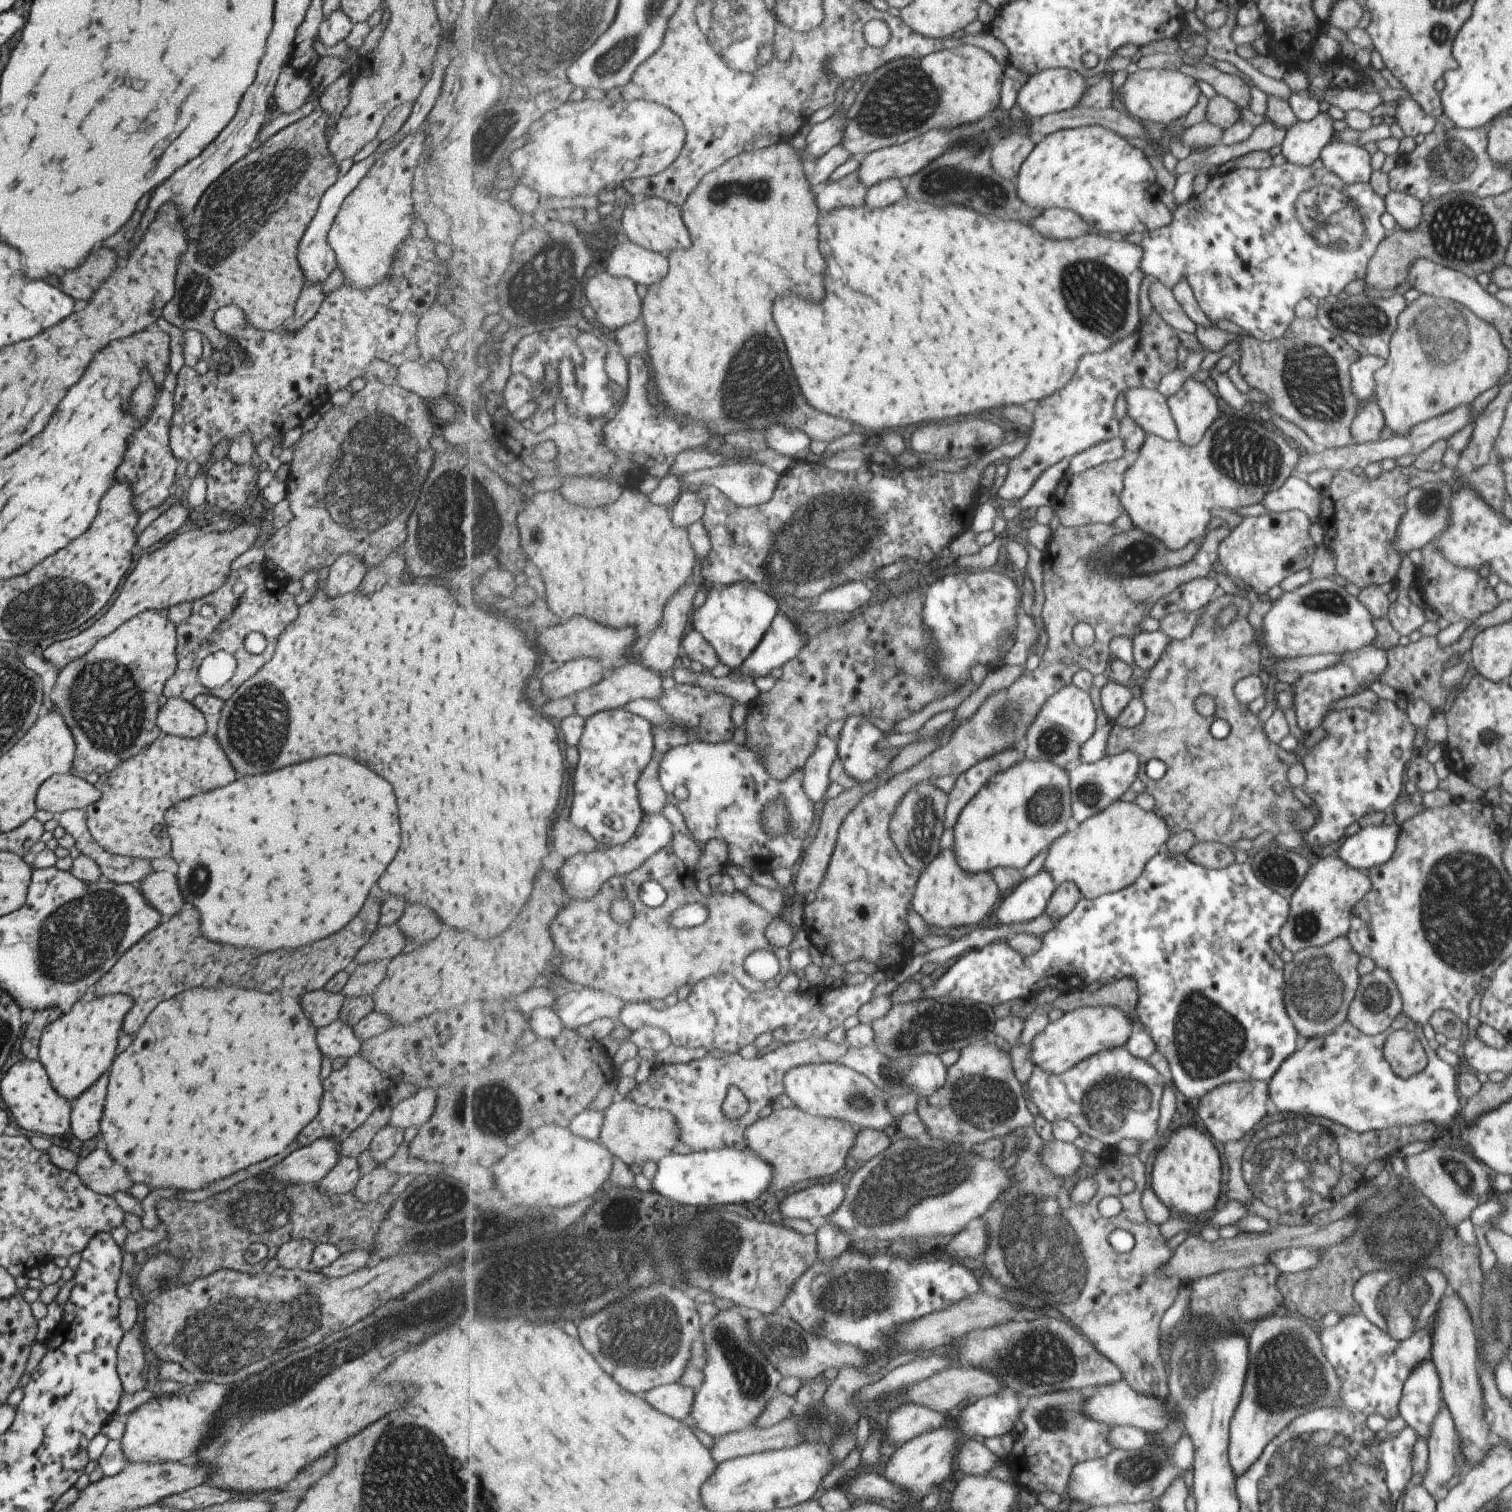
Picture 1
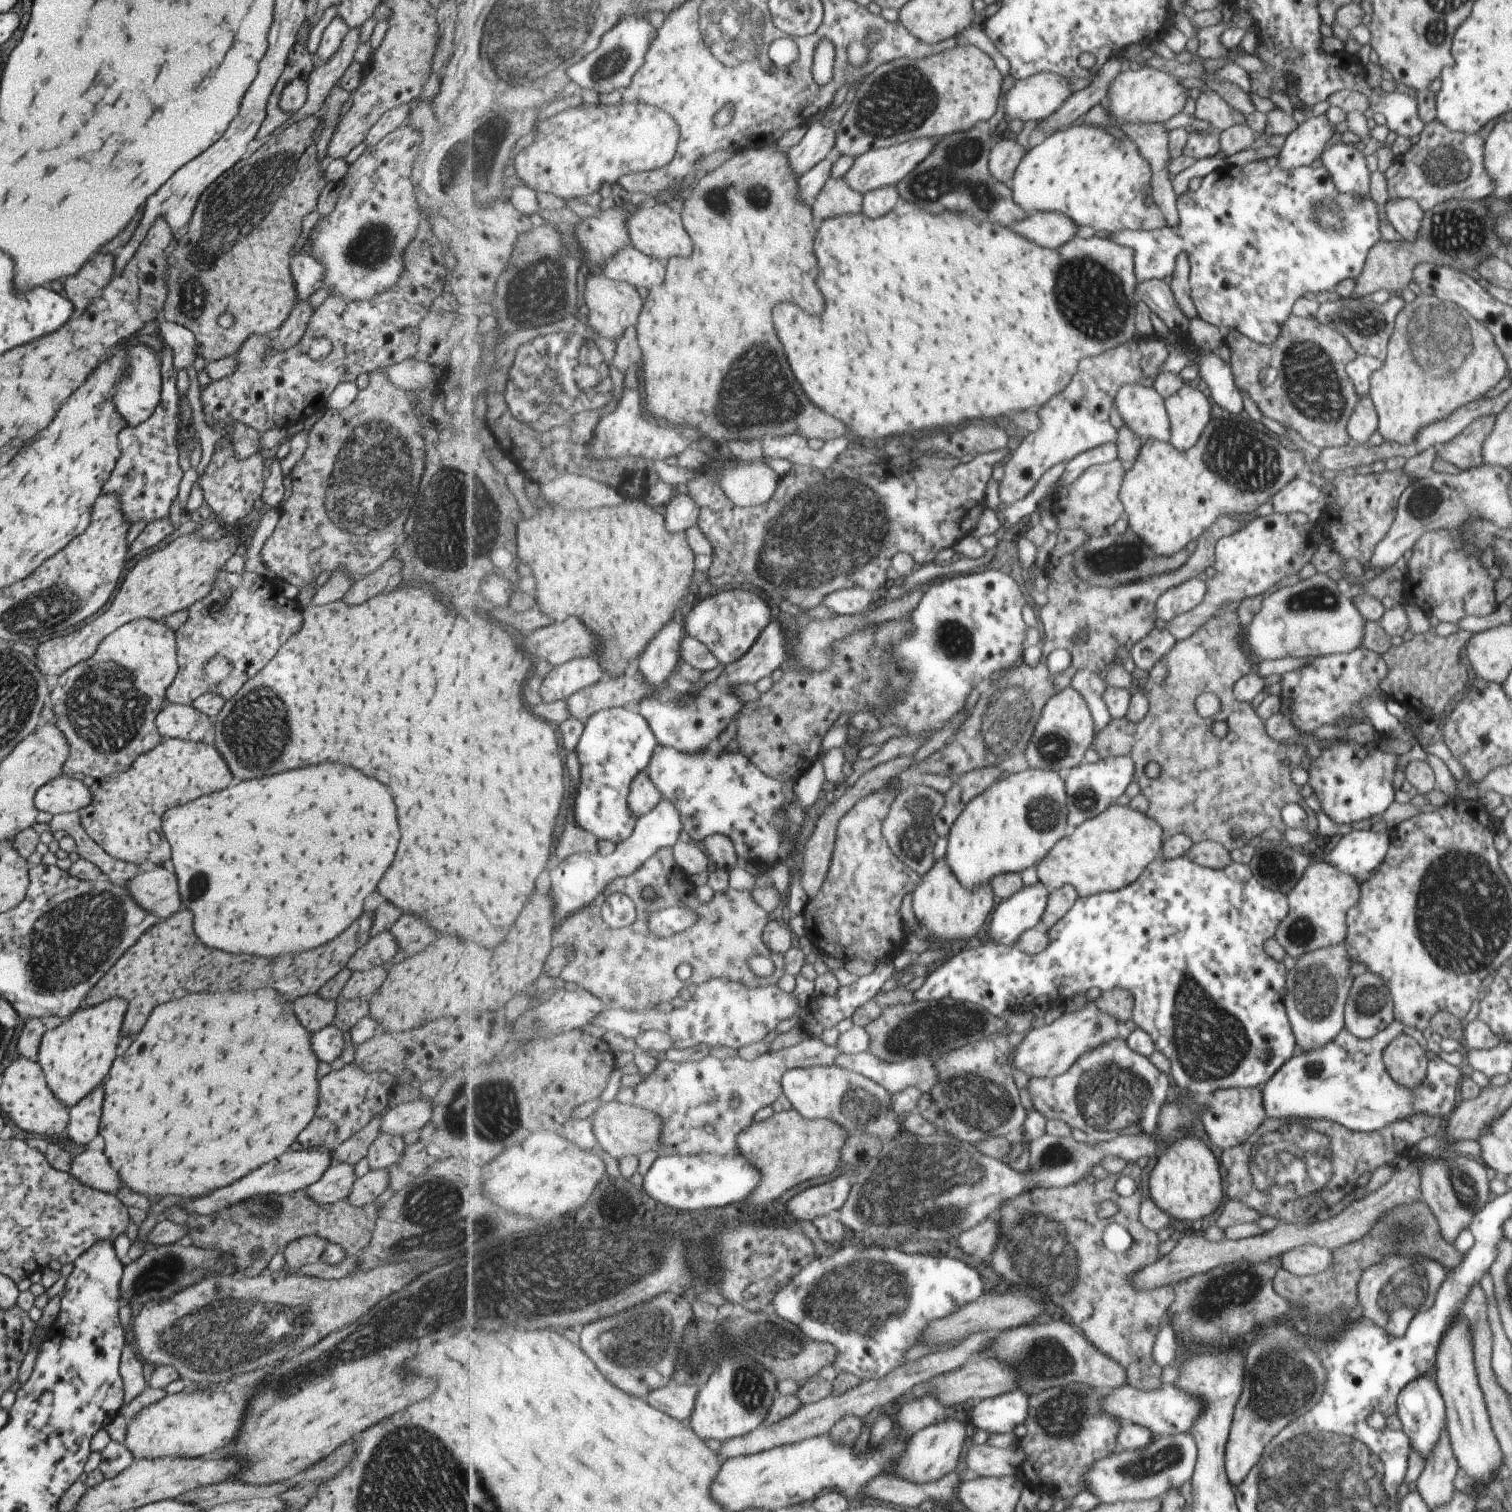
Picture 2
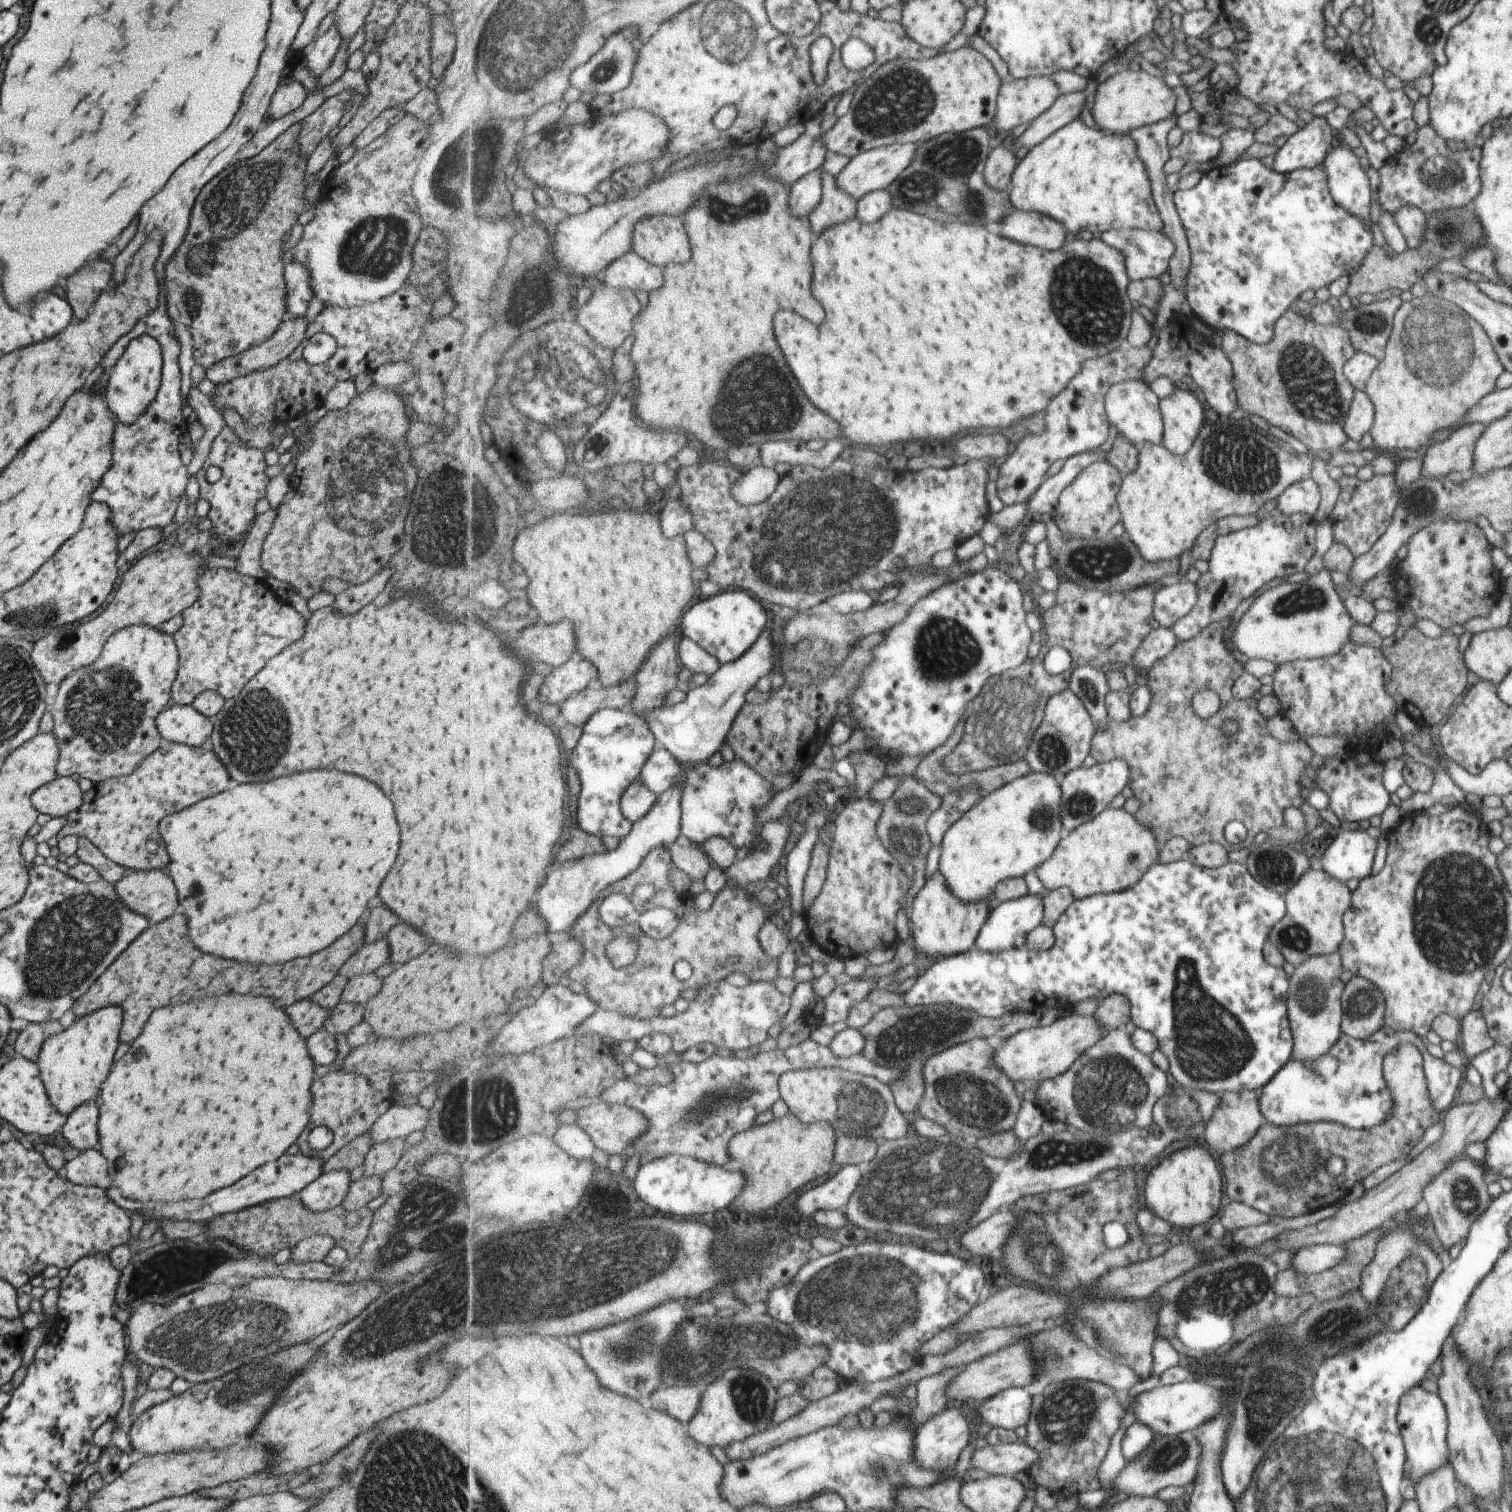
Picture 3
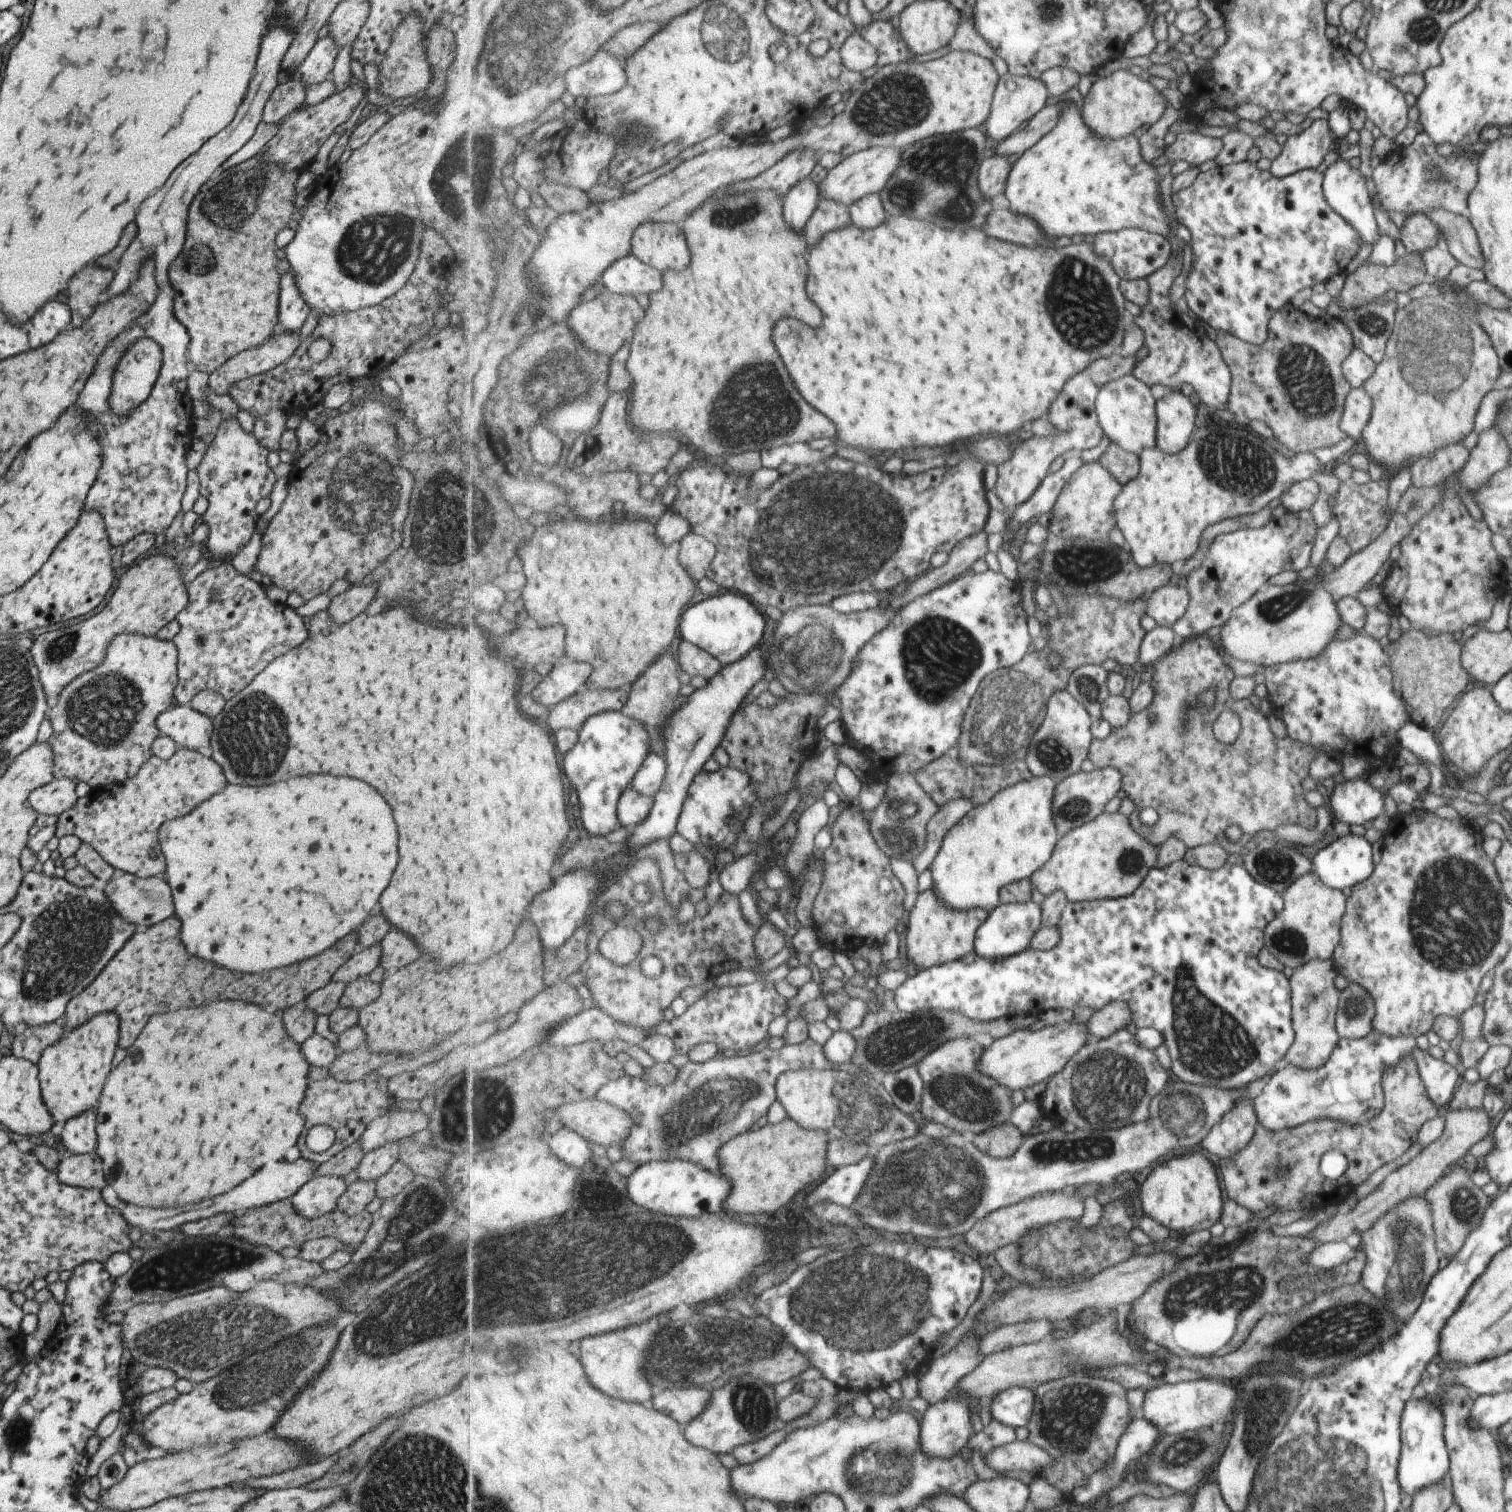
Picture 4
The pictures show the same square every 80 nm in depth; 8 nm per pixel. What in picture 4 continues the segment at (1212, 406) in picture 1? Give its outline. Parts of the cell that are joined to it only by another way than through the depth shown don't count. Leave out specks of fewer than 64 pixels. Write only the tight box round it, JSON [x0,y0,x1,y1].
[1156,390,1195,455]

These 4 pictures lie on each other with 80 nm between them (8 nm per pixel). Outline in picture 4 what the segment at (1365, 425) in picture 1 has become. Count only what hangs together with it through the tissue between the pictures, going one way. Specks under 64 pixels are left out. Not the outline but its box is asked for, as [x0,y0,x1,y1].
[1340,387,1372,442]

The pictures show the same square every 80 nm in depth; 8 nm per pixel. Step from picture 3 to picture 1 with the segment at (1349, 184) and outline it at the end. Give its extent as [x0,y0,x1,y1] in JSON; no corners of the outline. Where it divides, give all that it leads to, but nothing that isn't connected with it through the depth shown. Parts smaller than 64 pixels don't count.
[1319,139,1369,184]

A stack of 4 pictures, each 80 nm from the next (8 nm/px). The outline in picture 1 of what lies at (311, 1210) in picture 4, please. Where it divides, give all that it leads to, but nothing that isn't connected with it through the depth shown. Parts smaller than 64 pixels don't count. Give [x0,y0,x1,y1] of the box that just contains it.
[316,1157,362,1196]

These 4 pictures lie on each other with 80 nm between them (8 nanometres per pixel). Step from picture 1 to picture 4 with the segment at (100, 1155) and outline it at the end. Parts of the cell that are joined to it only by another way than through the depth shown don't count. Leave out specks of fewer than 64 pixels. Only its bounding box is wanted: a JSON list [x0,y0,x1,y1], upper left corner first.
[56,1154,105,1189]

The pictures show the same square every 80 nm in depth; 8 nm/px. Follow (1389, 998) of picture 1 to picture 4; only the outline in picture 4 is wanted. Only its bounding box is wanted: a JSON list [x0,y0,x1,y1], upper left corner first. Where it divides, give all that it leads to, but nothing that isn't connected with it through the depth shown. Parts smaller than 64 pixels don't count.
[1337,983,1374,1039]

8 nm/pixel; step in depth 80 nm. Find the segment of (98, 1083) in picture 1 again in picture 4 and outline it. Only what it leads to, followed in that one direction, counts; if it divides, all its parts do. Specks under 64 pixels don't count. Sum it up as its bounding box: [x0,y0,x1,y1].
[58,1110,95,1155]

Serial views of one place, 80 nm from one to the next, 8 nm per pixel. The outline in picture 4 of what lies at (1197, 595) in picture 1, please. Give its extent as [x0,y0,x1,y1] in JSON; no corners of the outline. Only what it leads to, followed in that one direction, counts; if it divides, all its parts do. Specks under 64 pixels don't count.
[1145,585,1188,627]

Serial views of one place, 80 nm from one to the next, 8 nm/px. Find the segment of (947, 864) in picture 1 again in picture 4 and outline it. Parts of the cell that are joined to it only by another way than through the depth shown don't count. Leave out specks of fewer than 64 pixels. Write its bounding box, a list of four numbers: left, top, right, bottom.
[906,888,989,970]

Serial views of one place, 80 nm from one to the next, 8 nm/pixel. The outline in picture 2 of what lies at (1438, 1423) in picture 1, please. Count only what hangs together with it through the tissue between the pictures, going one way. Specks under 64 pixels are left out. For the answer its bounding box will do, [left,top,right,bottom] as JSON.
[1416,1426,1459,1511]

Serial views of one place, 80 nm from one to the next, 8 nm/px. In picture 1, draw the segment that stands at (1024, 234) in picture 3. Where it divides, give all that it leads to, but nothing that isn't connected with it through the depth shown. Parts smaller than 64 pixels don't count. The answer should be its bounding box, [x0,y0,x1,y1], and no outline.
[1029,208,1092,239]

